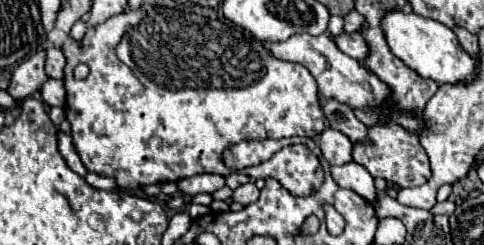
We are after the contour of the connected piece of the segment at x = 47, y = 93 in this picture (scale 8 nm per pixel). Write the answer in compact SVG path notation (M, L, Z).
M49 79L43 87L41 87L41 97L47 105L59 105L63 107L65 105L65 87L63 87L63 81L57 81L57 79Z

